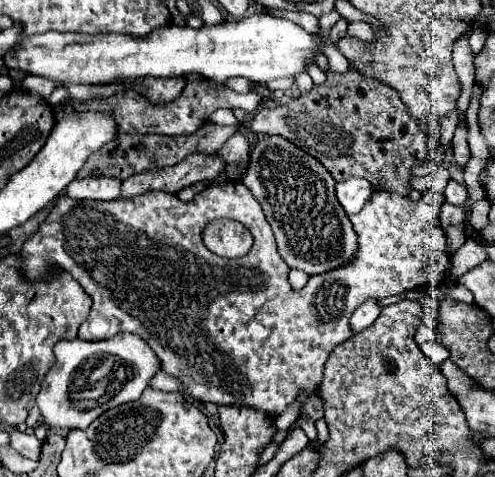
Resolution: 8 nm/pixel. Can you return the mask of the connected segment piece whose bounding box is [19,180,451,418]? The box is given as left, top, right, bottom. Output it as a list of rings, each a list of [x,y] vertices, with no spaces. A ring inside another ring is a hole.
[[[229,180],[229,182],[225,182],[225,186],[223,184],[219,184],[219,186],[211,184],[201,194],[197,194],[195,202],[187,202],[187,204],[181,202],[175,194],[163,192],[163,190],[149,190],[145,194],[139,194],[139,196],[133,196],[133,198],[117,198],[117,200],[109,200],[109,202],[73,200],[67,194],[61,194],[57,198],[57,204],[49,212],[47,220],[43,224],[39,224],[37,232],[23,244],[23,248],[19,252],[21,254],[21,262],[23,262],[21,272],[31,282],[39,282],[39,280],[45,280],[51,274],[53,268],[61,268],[61,270],[69,272],[73,276],[73,280],[77,280],[81,284],[81,288],[93,300],[89,318],[79,326],[79,338],[81,340],[109,340],[109,338],[113,338],[117,334],[123,334],[123,332],[137,334],[137,336],[141,336],[151,346],[155,356],[161,360],[161,370],[165,374],[177,378],[183,384],[185,396],[189,396],[189,398],[193,398],[197,402],[213,402],[217,406],[253,408],[253,410],[259,410],[259,412],[267,414],[269,418],[275,418],[275,416],[281,416],[297,400],[297,396],[303,390],[317,392],[317,388],[321,386],[321,380],[323,380],[323,366],[325,366],[327,356],[331,354],[331,350],[335,346],[339,346],[341,342],[345,342],[345,340],[349,340],[353,336],[351,326],[349,326],[349,318],[351,318],[353,310],[361,302],[365,302],[369,298],[381,300],[385,296],[401,294],[401,292],[413,290],[417,286],[422,286],[423,288],[427,286],[436,287],[439,285],[439,282],[443,282],[443,278],[449,274],[449,260],[451,258],[449,258],[447,248],[445,248],[445,236],[443,234],[431,234],[431,230],[429,230],[429,222],[431,220],[439,222],[441,204],[443,204],[443,196],[437,194],[437,192],[431,192],[431,190],[425,190],[423,198],[419,202],[413,202],[409,198],[401,198],[401,196],[389,194],[389,192],[373,194],[373,202],[367,202],[361,212],[349,216],[349,220],[351,220],[351,224],[353,224],[353,228],[357,232],[357,242],[359,242],[357,258],[347,268],[337,268],[337,270],[331,270],[331,272],[325,272],[325,274],[319,274],[319,276],[311,276],[309,282],[305,284],[305,288],[293,290],[289,280],[287,280],[289,266],[281,258],[281,254],[277,250],[277,242],[275,242],[275,236],[273,236],[273,230],[267,224],[259,202],[253,198],[253,194],[239,180]],[[219,218],[237,220],[237,222],[241,222],[253,234],[255,242],[253,242],[251,252],[245,258],[227,260],[227,258],[219,258],[217,254],[213,254],[211,250],[205,248],[205,244],[203,244],[203,230],[205,230],[207,224],[211,224],[213,220],[219,220]]]

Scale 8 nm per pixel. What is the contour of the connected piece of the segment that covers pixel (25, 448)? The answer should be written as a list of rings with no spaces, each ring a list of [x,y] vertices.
[[[19,430],[11,432],[11,446],[19,454],[23,454],[25,458],[31,458],[31,460],[37,460],[39,452],[41,452],[41,442],[37,440],[37,436],[25,434],[25,432],[19,432]]]

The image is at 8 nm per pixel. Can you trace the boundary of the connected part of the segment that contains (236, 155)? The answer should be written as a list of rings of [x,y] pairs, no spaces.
[[[233,134],[225,144],[223,144],[223,150],[217,152],[217,156],[223,156],[223,160],[227,164],[241,164],[241,166],[247,166],[249,162],[249,142],[243,134]]]

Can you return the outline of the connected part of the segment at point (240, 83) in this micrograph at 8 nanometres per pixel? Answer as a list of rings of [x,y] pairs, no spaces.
[[[227,78],[227,80],[225,80],[225,82],[221,82],[221,84],[238,93],[245,94],[253,92],[253,90],[251,90],[253,80],[249,80],[249,78]]]

